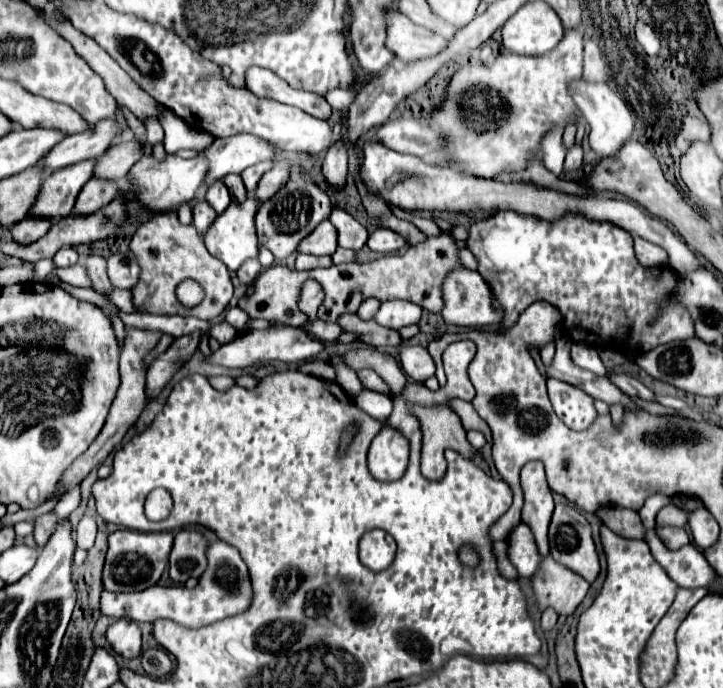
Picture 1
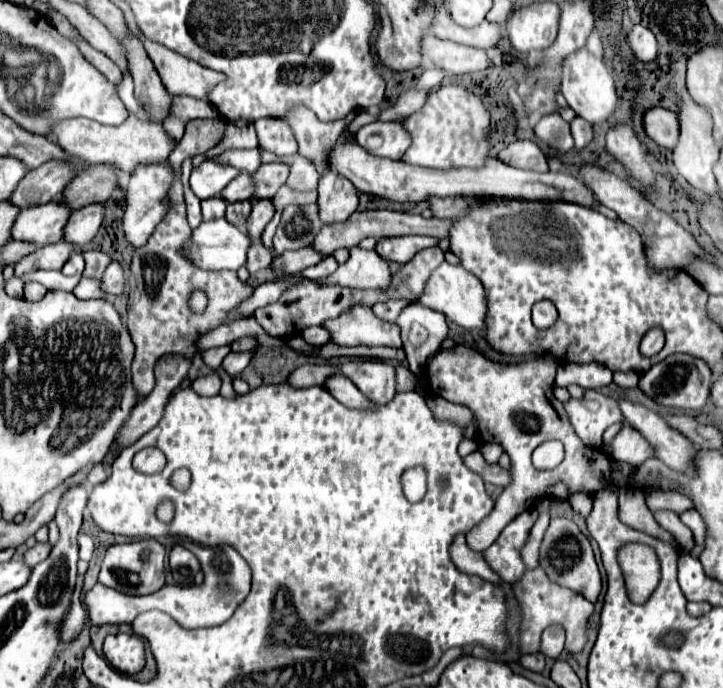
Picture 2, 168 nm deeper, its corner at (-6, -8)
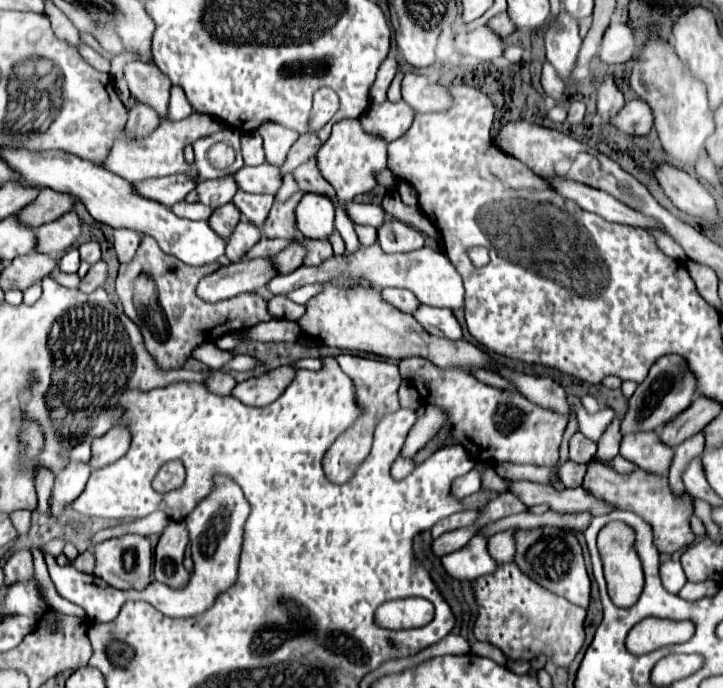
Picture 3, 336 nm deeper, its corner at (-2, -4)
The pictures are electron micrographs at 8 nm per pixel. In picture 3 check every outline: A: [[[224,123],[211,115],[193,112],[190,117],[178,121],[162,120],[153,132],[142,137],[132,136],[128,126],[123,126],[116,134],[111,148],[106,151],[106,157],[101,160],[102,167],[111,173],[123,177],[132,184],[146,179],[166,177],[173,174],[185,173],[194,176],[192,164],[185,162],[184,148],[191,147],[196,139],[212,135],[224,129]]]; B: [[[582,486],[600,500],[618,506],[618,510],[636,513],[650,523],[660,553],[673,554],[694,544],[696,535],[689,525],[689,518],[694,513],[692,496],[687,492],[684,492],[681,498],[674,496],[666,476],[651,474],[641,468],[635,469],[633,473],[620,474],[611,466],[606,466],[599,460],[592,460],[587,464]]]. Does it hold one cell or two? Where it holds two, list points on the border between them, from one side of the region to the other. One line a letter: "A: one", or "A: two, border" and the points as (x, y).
A: one
B: one

